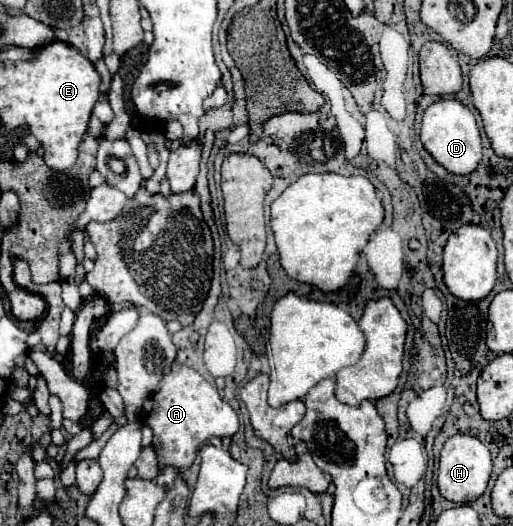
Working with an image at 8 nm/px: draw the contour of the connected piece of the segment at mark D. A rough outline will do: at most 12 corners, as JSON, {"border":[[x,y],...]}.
{"border":[[455,99],[427,107],[421,143],[453,175],[481,161],[475,115]]}

